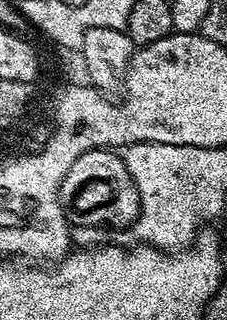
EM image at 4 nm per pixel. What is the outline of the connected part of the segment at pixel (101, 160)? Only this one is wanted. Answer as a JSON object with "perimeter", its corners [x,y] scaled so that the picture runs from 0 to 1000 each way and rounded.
{"perimeter":[[[485,463],[396,466],[304,522],[286,559],[269,559],[260,631],[278,666],[317,706],[493,703],[524,716],[537,703],[590,706],[612,684],[612,613],[586,559],[551,522],[537,488]]]}

